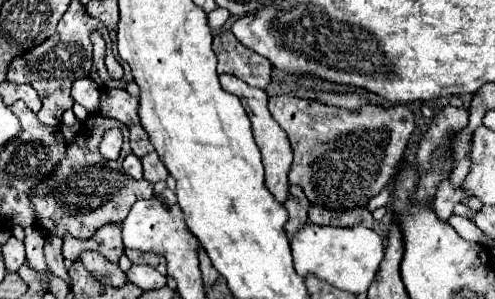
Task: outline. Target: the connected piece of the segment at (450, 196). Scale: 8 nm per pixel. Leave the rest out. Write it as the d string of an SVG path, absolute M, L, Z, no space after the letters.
M440 181L436 195L434 195L434 207L436 207L436 215L440 215L440 219L448 219L454 213L454 207L462 201L462 199L472 197L467 192L454 189L448 181Z

